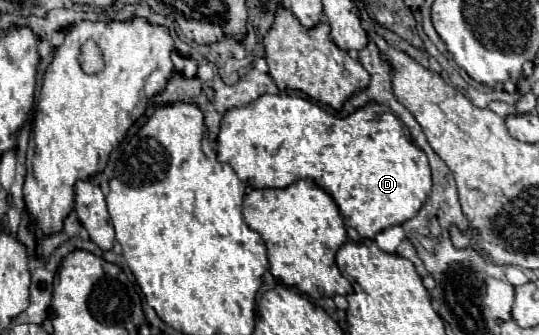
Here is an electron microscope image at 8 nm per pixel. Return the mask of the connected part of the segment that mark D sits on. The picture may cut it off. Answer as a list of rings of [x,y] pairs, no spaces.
[[[262,95],[258,97],[258,101],[252,101],[250,105],[246,107],[238,107],[238,109],[230,109],[226,113],[226,117],[222,117],[222,125],[220,125],[220,133],[218,133],[218,139],[216,139],[216,145],[218,145],[218,159],[222,163],[228,163],[236,175],[240,177],[242,183],[254,187],[254,189],[284,189],[288,185],[292,185],[294,181],[300,181],[300,179],[310,179],[314,181],[320,189],[324,189],[332,199],[334,203],[338,205],[340,209],[340,215],[344,219],[344,225],[352,227],[358,231],[358,235],[362,239],[374,239],[376,233],[380,233],[382,229],[386,227],[394,227],[394,225],[400,225],[408,219],[412,219],[418,209],[424,205],[430,189],[432,189],[432,179],[430,179],[430,165],[428,165],[428,159],[424,155],[424,151],[420,147],[416,147],[408,137],[406,137],[406,131],[404,131],[404,125],[398,121],[398,117],[394,113],[382,113],[378,115],[374,121],[362,121],[362,123],[356,123],[354,117],[348,117],[348,119],[338,119],[334,115],[330,115],[328,111],[324,111],[320,105],[308,101],[308,99],[302,99],[298,95]]]

